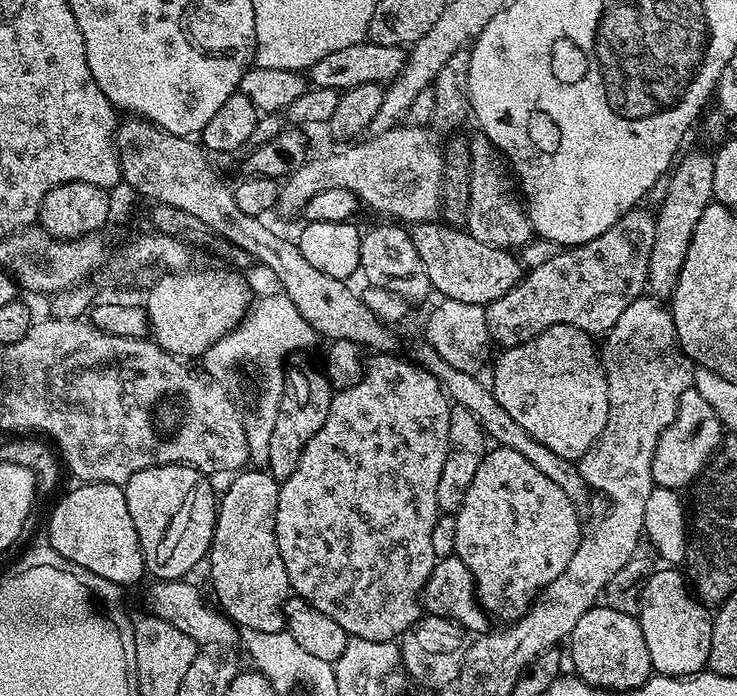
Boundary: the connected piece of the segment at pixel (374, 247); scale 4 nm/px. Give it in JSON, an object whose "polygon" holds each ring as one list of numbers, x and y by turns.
{"polygon":[[380,222,377,228,365,231,360,238,360,267,362,276,373,288,384,288,387,292,398,294,409,302,424,300,428,292,433,291,430,278,426,274,426,266,422,266,422,258,418,258,418,250,414,250,411,231,396,222]]}

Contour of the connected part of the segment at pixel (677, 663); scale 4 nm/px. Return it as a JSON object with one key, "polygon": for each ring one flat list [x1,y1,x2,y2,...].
{"polygon":[[660,567,653,571,642,590,638,613,642,638,646,638,646,650,650,650,652,670,661,676,695,676,708,667,712,616,709,609,696,599,679,567]]}

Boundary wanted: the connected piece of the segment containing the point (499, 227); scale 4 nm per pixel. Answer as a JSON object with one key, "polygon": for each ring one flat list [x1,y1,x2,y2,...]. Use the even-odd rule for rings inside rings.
{"polygon":[[476,134,476,137,468,140,468,149,472,161,470,162,470,210,466,231,474,238,478,238,478,242,486,242,486,246,509,250,523,248,533,239,534,233,509,165,500,151,482,134]]}

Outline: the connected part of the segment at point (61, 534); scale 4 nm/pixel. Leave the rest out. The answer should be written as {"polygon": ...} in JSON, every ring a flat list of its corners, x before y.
{"polygon":[[81,483,80,488,68,492,52,508,52,517,48,520,48,540,51,551,62,558,82,566,82,570,90,570,90,574,98,574,98,578,106,578,121,586,136,584,145,579,144,555,138,542,138,530,134,530,134,518,130,518,130,506,126,506,124,489,119,484]]}

